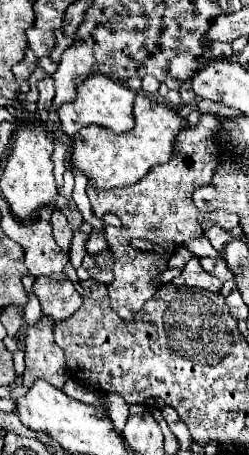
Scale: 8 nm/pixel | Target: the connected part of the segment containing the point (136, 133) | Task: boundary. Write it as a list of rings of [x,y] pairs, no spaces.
[[[140,93],[136,95],[134,101],[134,119],[136,119],[134,129],[122,135],[110,133],[110,129],[102,129],[98,125],[88,125],[80,129],[76,133],[72,165],[76,165],[90,179],[94,179],[98,187],[114,189],[114,187],[134,185],[138,179],[146,177],[146,173],[154,165],[162,165],[170,161],[174,153],[174,137],[178,137],[178,133],[186,129],[188,119],[180,117],[178,111],[174,111],[172,107]]]

